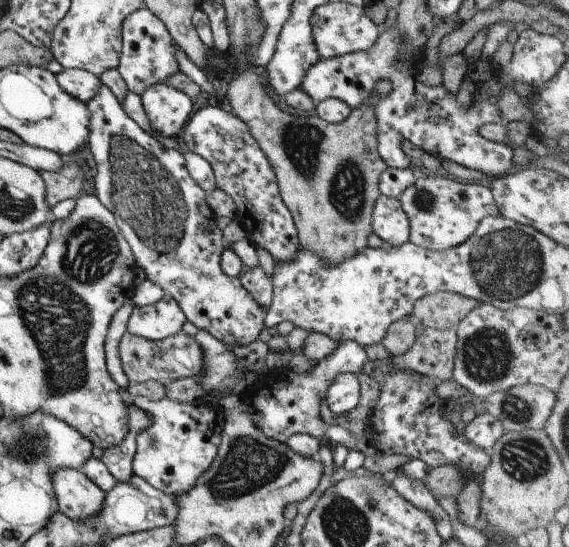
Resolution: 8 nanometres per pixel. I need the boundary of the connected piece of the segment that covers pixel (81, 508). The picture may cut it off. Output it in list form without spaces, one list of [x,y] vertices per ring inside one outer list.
[[[77,469],[52,471],[59,512],[74,521],[92,519],[102,511],[105,492]]]

